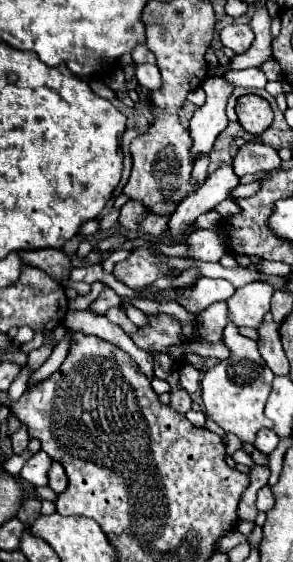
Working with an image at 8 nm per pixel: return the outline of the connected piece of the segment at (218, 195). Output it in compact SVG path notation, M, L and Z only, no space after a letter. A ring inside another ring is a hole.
M220 166L214 174L206 178L206 182L200 186L200 192L188 196L188 200L180 202L180 208L170 216L168 222L168 234L174 242L180 242L186 228L194 224L194 220L200 214L206 214L214 210L222 200L236 200L230 196L230 192L240 184L240 178L232 172L232 166Z

